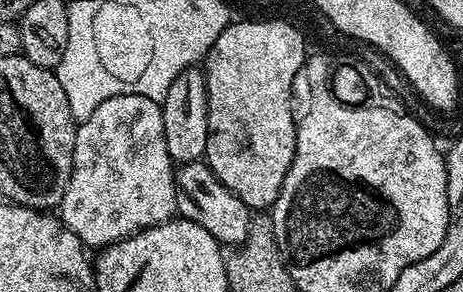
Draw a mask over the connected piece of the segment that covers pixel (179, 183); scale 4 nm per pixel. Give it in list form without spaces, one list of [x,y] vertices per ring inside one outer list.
[[[206,161],[184,162],[175,170],[175,208],[193,224],[201,224],[224,247],[234,248],[247,239],[252,211],[242,202],[207,165]]]

